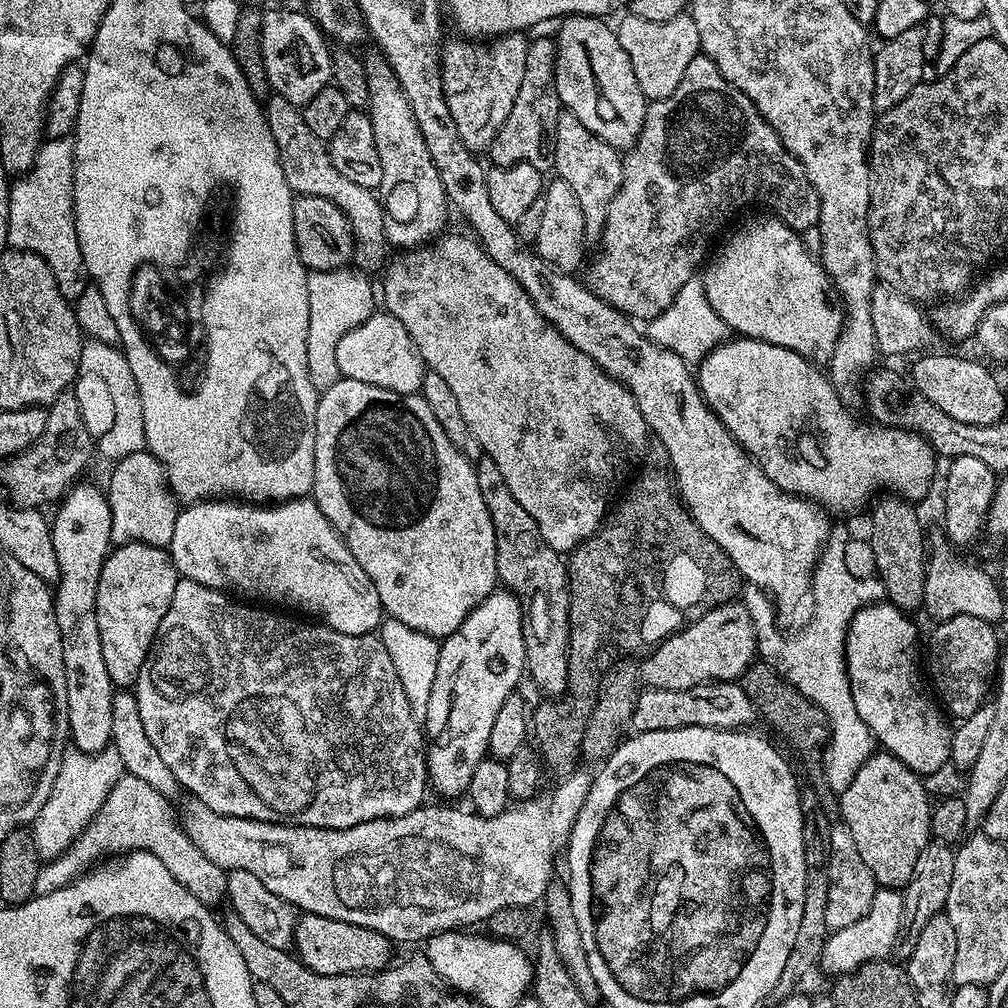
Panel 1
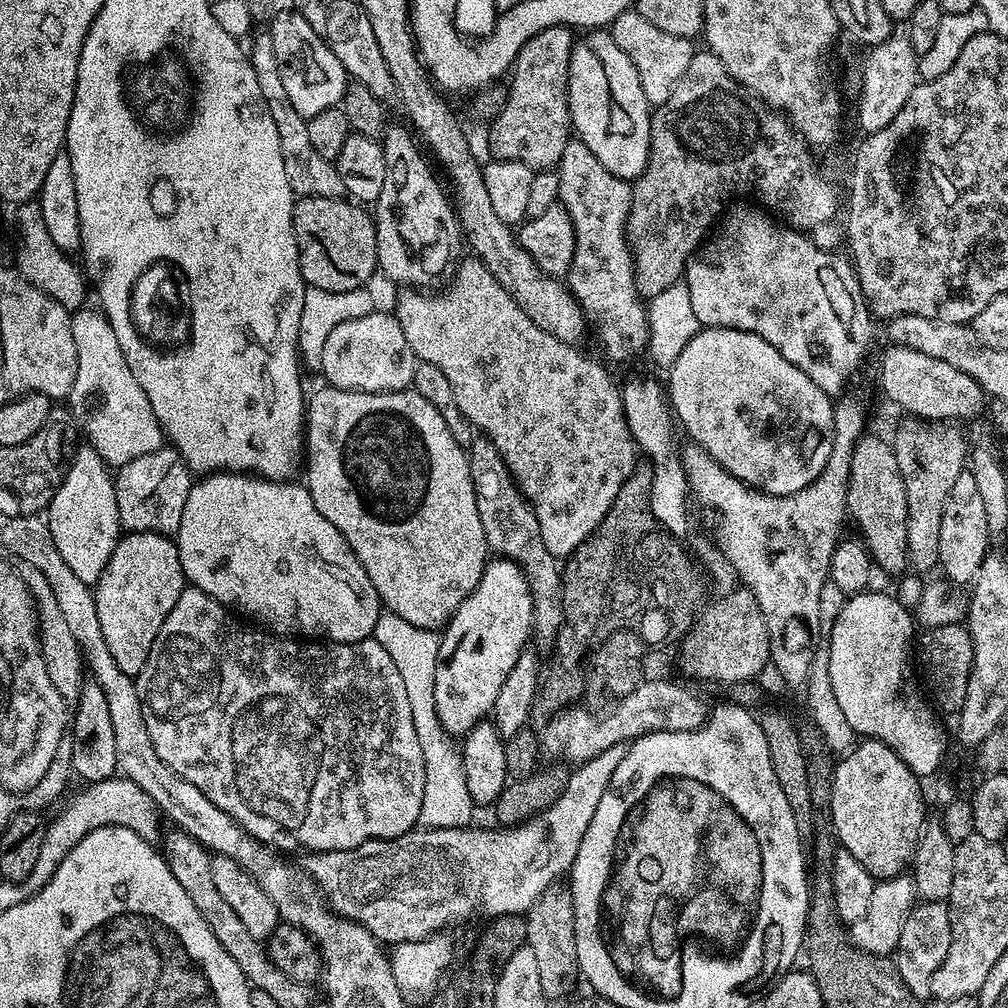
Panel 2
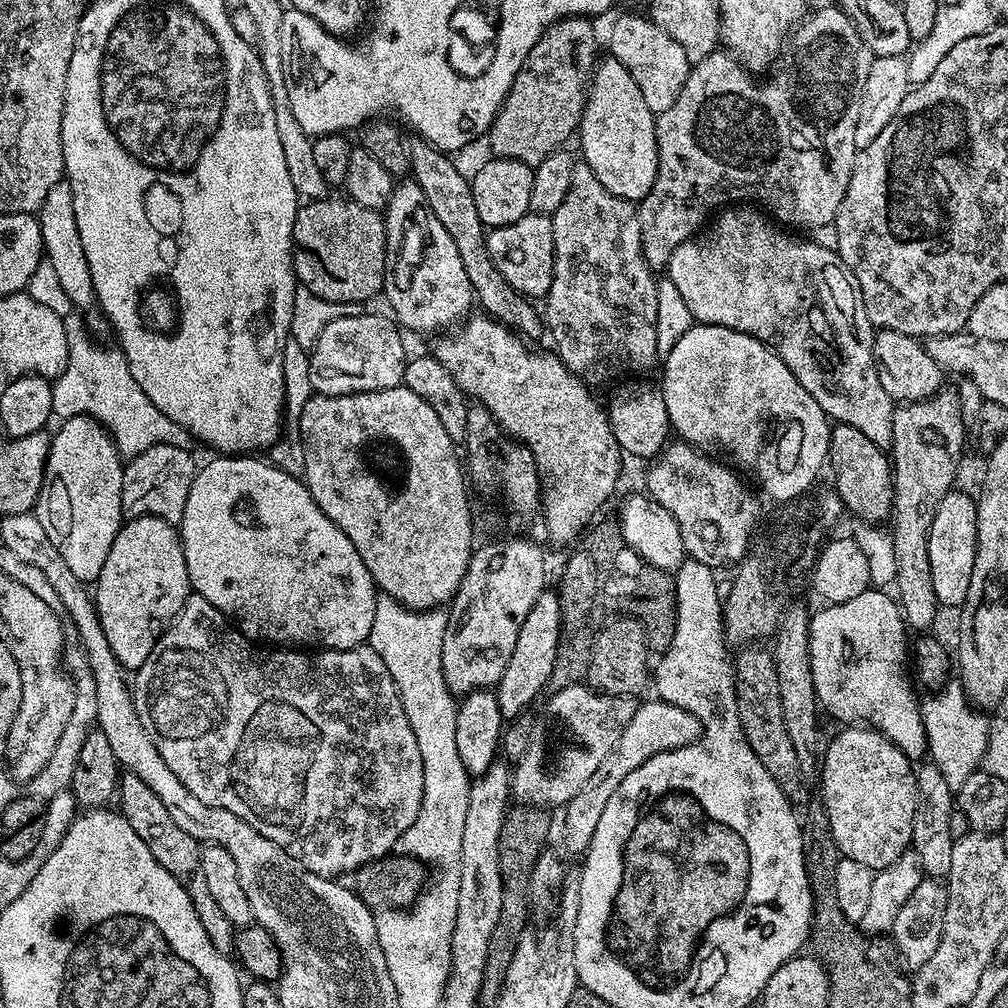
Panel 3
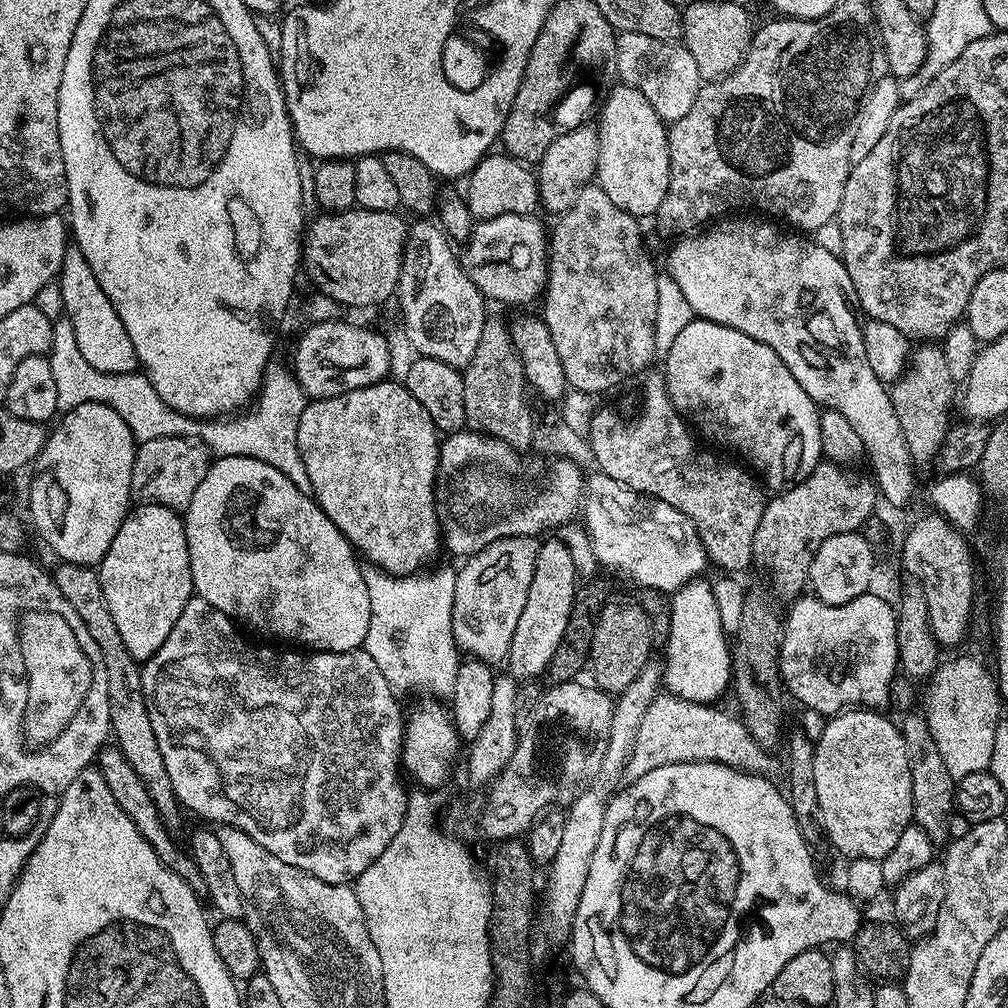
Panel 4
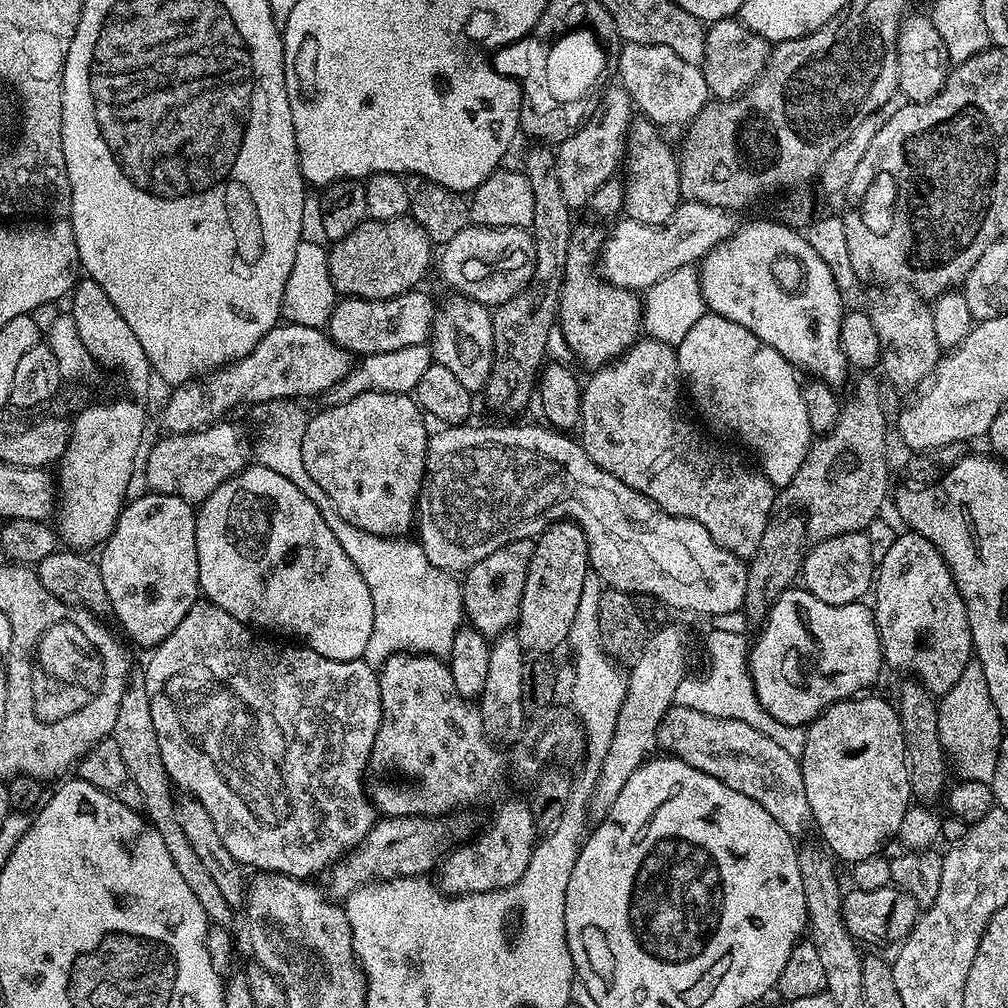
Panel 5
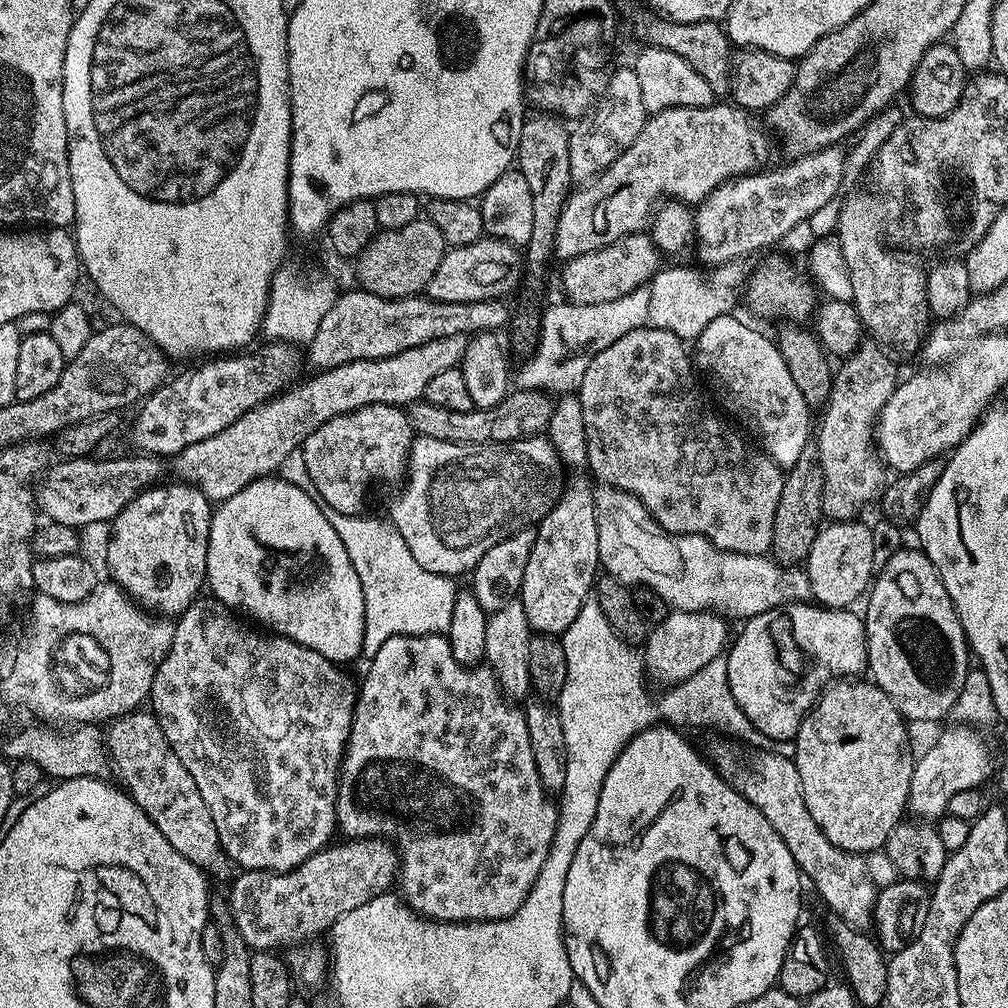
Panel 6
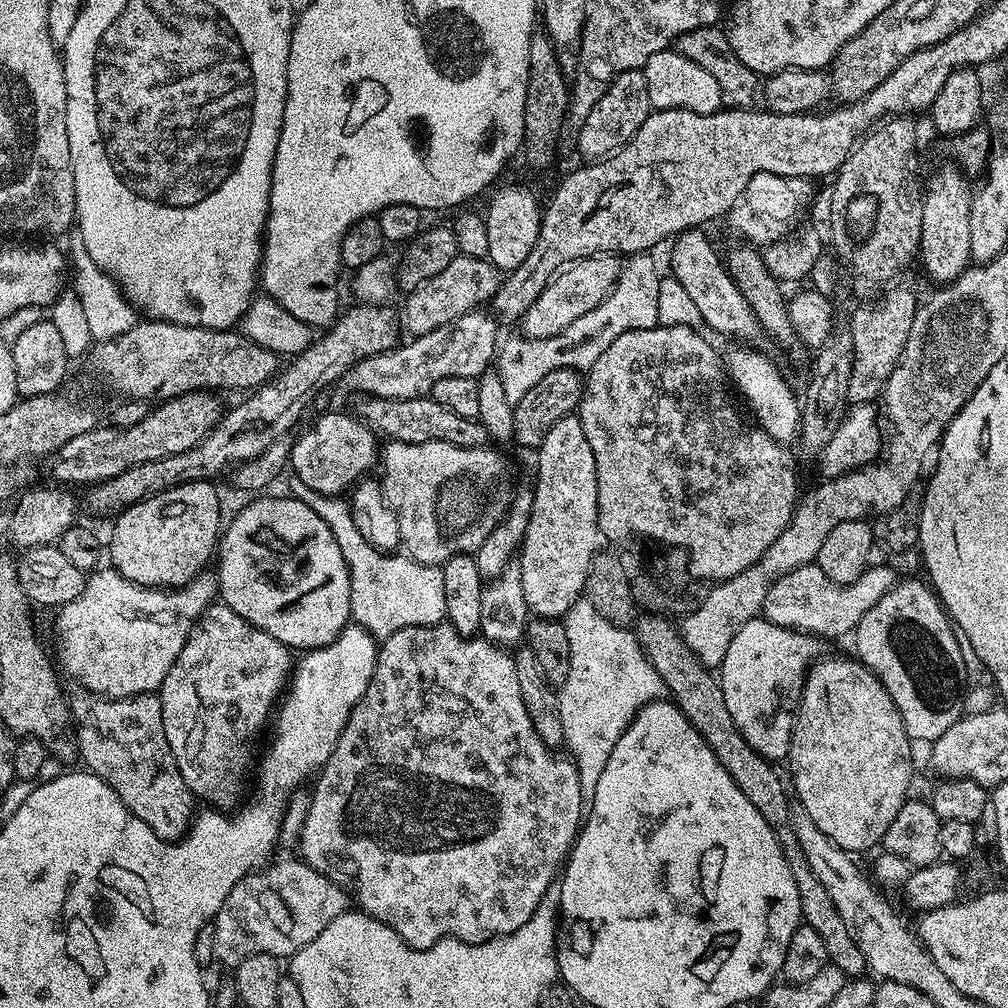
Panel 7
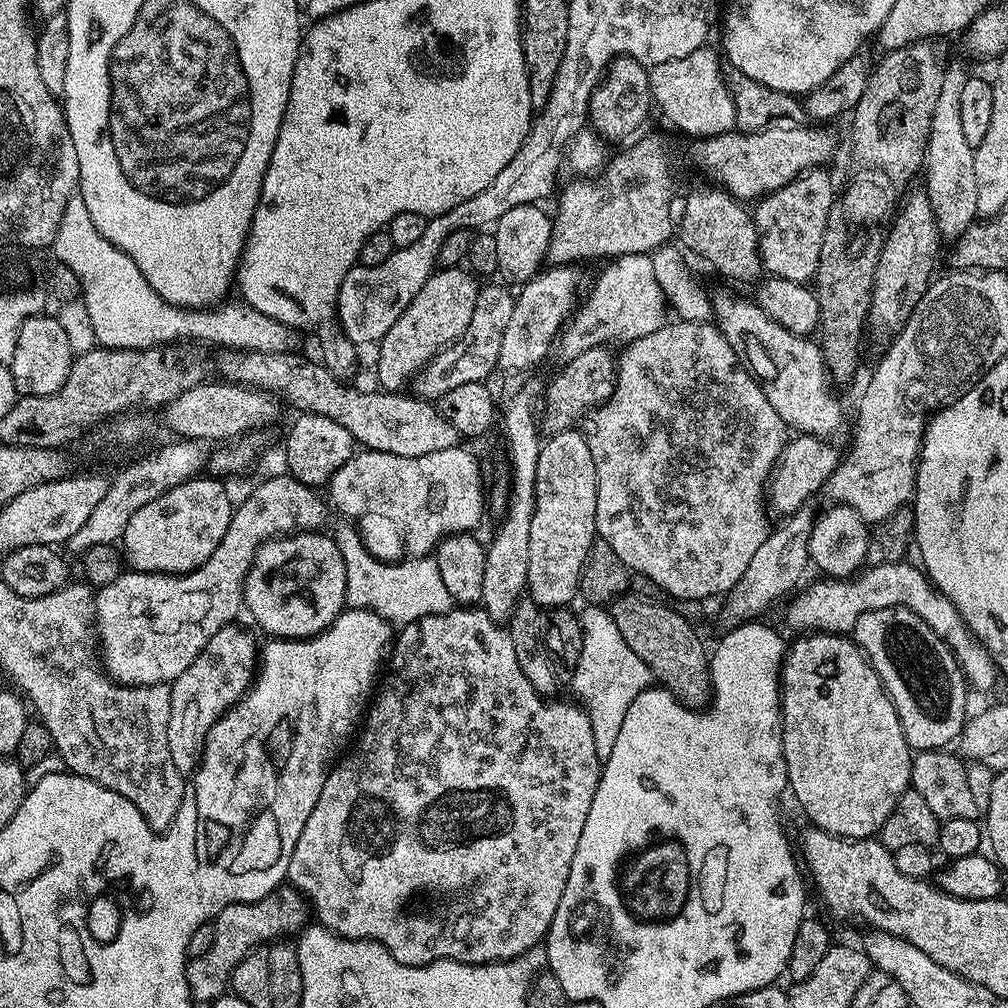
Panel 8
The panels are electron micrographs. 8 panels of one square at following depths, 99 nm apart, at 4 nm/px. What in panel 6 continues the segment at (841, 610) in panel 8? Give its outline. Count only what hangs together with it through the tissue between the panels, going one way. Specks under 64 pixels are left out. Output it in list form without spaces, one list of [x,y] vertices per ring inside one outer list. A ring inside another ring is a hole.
[[[600,486],[595,489],[596,521],[598,522],[598,554],[601,569],[629,586],[643,586],[661,596],[669,609],[682,612],[715,612],[725,618],[743,622],[766,610],[783,604],[808,602],[813,599],[808,573],[800,566],[776,563],[771,555],[738,554],[714,546],[705,536],[668,532],[656,523],[636,496],[621,488]]]

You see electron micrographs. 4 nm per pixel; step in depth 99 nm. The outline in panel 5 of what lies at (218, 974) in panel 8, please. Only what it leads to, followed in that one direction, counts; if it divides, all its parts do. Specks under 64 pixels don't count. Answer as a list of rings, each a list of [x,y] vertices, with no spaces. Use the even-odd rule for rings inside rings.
[[[461,814],[438,816],[384,816],[373,824],[370,834],[353,852],[332,865],[327,891],[336,898],[346,898],[363,884],[393,880],[399,876],[428,874],[441,863],[453,842],[464,842],[473,835],[472,824]]]

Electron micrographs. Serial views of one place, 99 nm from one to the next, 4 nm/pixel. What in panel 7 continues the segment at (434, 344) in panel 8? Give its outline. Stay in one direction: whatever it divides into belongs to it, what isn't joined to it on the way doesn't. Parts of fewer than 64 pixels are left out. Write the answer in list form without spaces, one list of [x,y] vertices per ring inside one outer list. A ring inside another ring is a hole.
[[[457,254],[454,262],[450,262],[450,266],[442,270],[442,274],[434,274],[434,278],[422,282],[407,293],[408,301],[404,304],[404,312],[402,308],[403,327],[407,331],[409,328],[413,337],[430,334],[430,330],[438,330],[454,322],[454,318],[487,305],[492,295],[500,289],[501,283],[502,273],[492,265],[491,260]]]

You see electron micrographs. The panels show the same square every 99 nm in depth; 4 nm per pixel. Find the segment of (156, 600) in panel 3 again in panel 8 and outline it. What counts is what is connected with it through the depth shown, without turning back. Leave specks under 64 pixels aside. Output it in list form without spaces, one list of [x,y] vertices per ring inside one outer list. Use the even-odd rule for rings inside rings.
[[[200,479],[174,486],[132,515],[122,537],[122,556],[129,569],[169,574],[193,572],[218,550],[222,534],[230,526],[234,500],[228,497],[219,479]]]

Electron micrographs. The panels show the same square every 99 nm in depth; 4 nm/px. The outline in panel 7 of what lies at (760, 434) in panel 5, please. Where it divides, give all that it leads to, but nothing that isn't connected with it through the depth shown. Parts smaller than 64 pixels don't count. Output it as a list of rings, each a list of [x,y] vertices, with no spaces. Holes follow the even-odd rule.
[[[732,346],[726,352],[726,371],[731,383],[744,395],[744,400],[756,411],[755,423],[764,429],[770,438],[782,445],[788,446],[800,435],[800,405],[801,401],[792,393],[790,385],[784,381],[782,373],[776,369],[776,364],[768,356],[756,352],[752,346]],[[792,440],[792,441],[791,441]]]

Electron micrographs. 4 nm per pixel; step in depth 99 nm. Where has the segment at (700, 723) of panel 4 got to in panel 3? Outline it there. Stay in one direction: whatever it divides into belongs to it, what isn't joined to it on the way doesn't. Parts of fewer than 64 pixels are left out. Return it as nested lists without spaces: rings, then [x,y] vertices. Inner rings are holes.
[[[652,698],[645,702],[637,703],[634,718],[626,722],[618,742],[606,754],[606,762],[594,770],[594,778],[586,782],[586,786],[563,809],[564,832],[568,835],[568,848],[577,854],[583,853],[588,843],[594,838],[594,830],[598,830],[598,818],[602,818],[602,810],[606,810],[606,802],[610,802],[610,794],[622,786],[622,778],[630,774],[630,770],[638,770],[642,762],[646,762],[654,754],[669,752],[687,744],[693,744],[702,735],[698,718],[678,706],[671,705],[659,698]]]

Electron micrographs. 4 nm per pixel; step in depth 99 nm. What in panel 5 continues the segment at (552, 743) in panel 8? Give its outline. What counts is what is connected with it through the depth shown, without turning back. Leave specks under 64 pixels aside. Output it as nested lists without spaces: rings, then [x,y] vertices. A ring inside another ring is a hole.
[[[399,652],[379,665],[378,675],[382,722],[366,773],[366,791],[377,813],[443,817],[499,782],[504,756],[485,730],[479,707],[458,694],[441,657]],[[527,799],[504,804],[492,816],[480,837],[453,847],[439,865],[439,885],[448,894],[469,892],[503,892],[512,890],[523,881],[538,843],[536,820]]]

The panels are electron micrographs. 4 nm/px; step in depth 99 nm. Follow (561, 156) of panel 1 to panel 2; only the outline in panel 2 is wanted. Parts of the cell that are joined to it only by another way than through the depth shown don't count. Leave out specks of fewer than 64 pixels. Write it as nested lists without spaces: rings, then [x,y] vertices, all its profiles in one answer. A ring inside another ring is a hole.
[[[578,138],[569,139],[566,150],[562,150],[562,158],[558,165],[560,174],[559,203],[570,214],[570,222],[574,226],[574,258],[566,283],[572,296],[579,302],[584,312],[587,325],[604,350],[605,356],[614,362],[624,362],[647,349],[648,313],[645,301],[637,290],[635,261],[632,250],[628,247],[626,225],[630,206],[632,205],[632,184],[618,178],[594,158],[590,146],[586,146]]]

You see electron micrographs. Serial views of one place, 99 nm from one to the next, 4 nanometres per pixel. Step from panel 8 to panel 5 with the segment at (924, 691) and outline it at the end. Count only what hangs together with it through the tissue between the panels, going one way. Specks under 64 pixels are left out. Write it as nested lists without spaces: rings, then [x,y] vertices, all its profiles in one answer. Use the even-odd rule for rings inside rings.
[[[904,530],[904,533],[889,546],[884,552],[884,557],[879,557],[878,567],[874,572],[874,596],[876,592],[876,604],[874,603],[874,611],[876,613],[875,629],[878,633],[878,643],[884,651],[885,665],[896,672],[917,672],[919,679],[922,681],[927,692],[931,692],[933,697],[940,698],[945,692],[951,690],[951,687],[962,677],[962,672],[966,670],[966,666],[974,658],[974,649],[972,646],[972,635],[970,634],[970,622],[966,614],[966,606],[962,602],[962,594],[958,590],[958,586],[952,577],[952,571],[948,569],[948,563],[942,558],[942,554],[933,546],[926,538],[922,538],[916,532]]]

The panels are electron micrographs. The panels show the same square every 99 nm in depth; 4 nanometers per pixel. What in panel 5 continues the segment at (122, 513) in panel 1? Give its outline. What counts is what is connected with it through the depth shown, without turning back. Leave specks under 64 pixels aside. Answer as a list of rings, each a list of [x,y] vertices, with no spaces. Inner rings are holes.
[[[217,422],[200,432],[168,434],[147,452],[142,460],[142,476],[151,491],[182,498],[187,504],[199,506],[218,490],[222,482],[236,476],[249,463],[250,448],[243,444],[244,436],[236,424]]]

